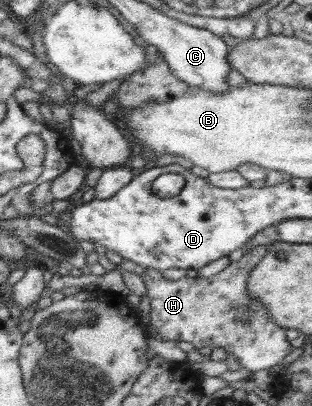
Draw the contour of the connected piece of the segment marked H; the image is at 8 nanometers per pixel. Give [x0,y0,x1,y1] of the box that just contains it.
[112,245,293,374]

